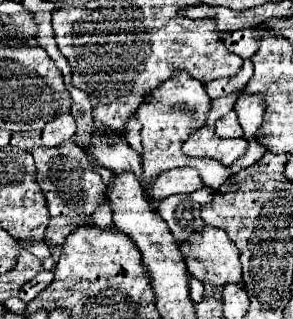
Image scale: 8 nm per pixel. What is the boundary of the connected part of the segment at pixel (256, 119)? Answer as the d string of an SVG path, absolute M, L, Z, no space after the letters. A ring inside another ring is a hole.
M246 91L238 93L234 111L238 113L238 121L242 125L244 139L256 137L256 131L262 125L262 119L264 119L264 105L266 105L266 101L262 99L262 95L256 95L256 93L252 95L252 93L246 93Z

